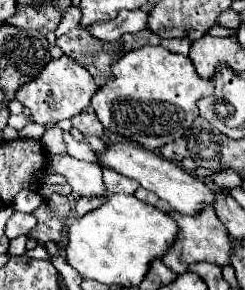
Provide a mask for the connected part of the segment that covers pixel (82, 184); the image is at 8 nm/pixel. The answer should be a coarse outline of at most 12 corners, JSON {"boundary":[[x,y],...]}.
{"boundary":[[48,155],[78,197],[106,197],[102,167]]}

